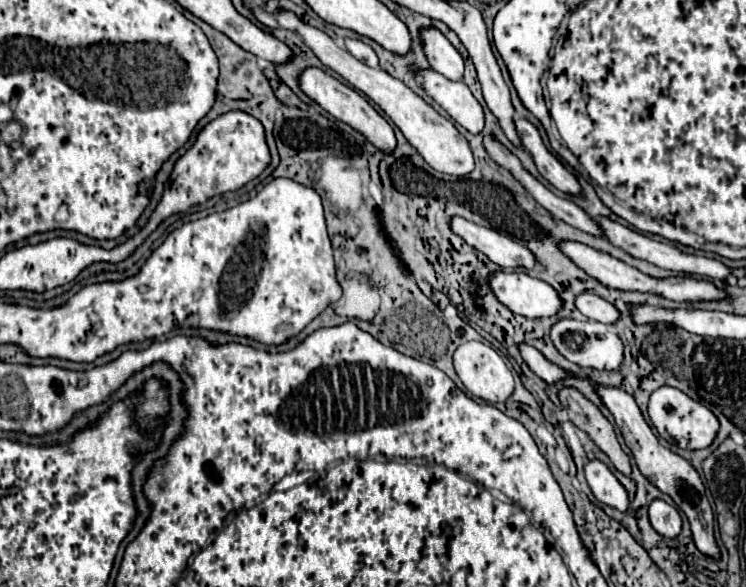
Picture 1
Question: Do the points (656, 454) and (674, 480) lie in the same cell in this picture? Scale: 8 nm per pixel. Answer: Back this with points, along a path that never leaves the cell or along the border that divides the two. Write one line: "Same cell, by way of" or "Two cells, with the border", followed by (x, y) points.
Same cell, by way of (667, 469)

